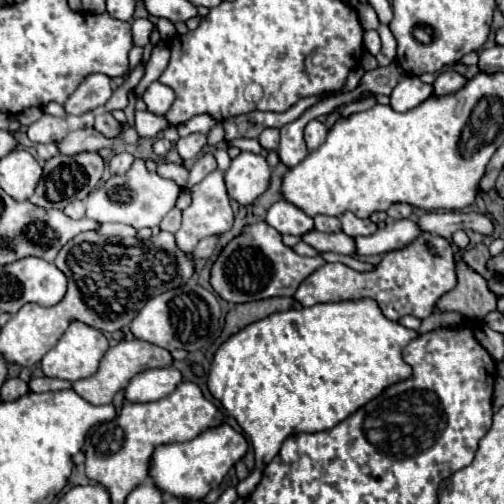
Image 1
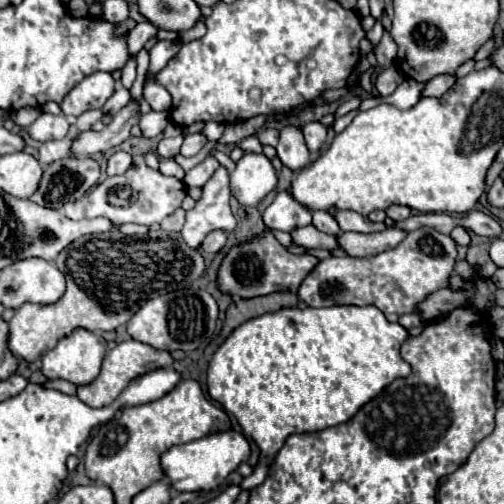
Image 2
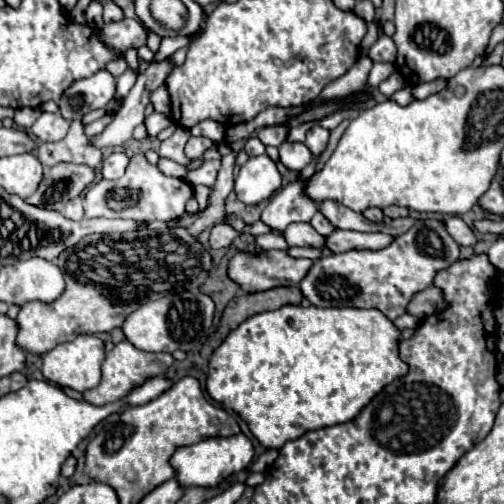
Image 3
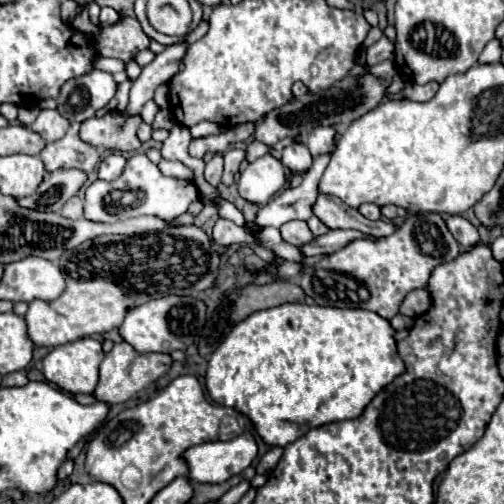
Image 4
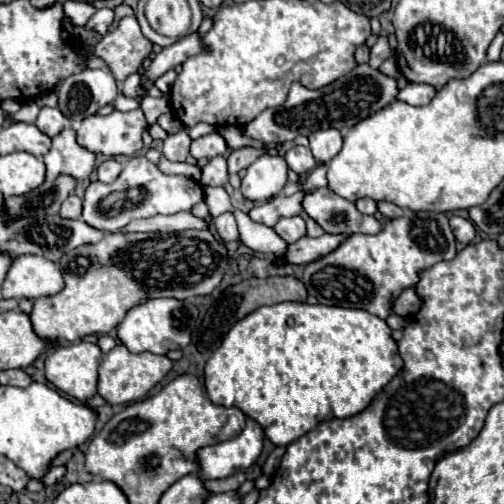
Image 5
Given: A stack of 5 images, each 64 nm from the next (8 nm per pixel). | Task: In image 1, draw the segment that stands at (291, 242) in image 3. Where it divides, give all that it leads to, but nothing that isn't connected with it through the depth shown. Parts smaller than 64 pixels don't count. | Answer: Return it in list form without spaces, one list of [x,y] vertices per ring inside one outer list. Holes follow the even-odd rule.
[[[308,232],[306,236],[302,236],[302,240],[306,244],[310,244],[312,248],[320,250],[320,252],[336,252],[336,254],[344,254],[344,256],[354,256],[356,254],[356,244],[352,236],[346,236],[344,232],[338,234],[324,234],[324,232]]]

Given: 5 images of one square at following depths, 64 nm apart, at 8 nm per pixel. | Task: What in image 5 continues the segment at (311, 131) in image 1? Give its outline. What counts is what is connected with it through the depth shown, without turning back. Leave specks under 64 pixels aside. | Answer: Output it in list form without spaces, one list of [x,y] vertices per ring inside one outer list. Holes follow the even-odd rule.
[[[334,128],[316,130],[312,132],[312,136],[308,136],[308,140],[310,140],[310,150],[318,162],[332,160],[332,156],[336,156],[336,152],[340,152],[342,148],[342,136]]]

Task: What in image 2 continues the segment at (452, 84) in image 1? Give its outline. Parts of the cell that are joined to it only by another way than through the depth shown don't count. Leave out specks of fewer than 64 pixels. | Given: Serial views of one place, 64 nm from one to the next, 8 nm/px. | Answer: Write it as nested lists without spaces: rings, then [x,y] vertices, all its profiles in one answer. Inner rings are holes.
[[[454,74],[434,76],[430,82],[426,82],[426,88],[422,90],[422,96],[442,96],[444,92],[448,92],[452,88],[454,82],[456,82]]]

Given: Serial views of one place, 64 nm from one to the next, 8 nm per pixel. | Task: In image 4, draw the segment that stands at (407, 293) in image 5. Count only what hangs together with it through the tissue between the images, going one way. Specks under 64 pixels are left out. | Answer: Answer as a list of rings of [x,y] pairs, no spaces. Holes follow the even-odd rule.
[[[420,288],[420,290],[412,290],[402,306],[400,306],[400,314],[404,316],[422,316],[424,312],[428,312],[428,308],[432,306],[432,296],[426,288]]]

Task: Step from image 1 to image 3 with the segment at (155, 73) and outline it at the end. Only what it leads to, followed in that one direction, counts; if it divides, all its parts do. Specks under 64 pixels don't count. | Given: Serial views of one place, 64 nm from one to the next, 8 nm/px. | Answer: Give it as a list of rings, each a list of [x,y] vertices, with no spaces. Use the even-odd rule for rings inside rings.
[[[186,36],[164,38],[164,40],[160,42],[160,48],[158,48],[158,52],[154,54],[154,60],[152,60],[152,62],[162,62],[162,60],[166,60],[168,56],[172,56],[176,50],[180,50],[180,48],[184,48],[184,46],[188,46],[188,38],[186,38]]]

